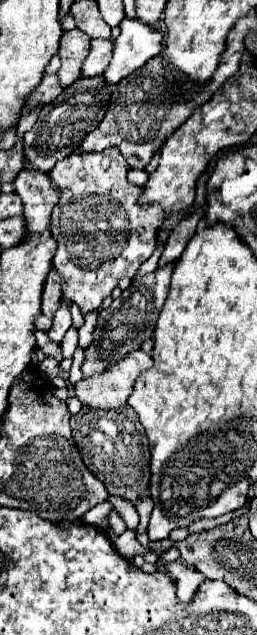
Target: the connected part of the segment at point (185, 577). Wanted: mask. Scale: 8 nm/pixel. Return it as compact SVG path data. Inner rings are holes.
M170 562L170 564L166 564L166 570L168 570L170 576L176 578L178 598L180 598L182 602L190 602L192 596L194 596L194 592L198 590L198 586L206 580L204 574L200 574L200 572L194 570L194 568L188 568L188 566L180 564L180 562Z

